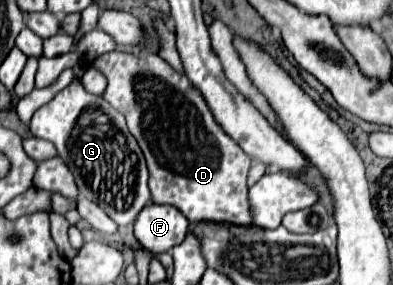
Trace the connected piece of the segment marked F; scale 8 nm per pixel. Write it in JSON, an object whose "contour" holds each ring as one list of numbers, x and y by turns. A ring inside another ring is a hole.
{"contour":[[150,203,140,211,134,223,134,237,138,239,140,247,152,255,166,253,182,243,186,231,188,221,184,221,184,215,172,205]]}

